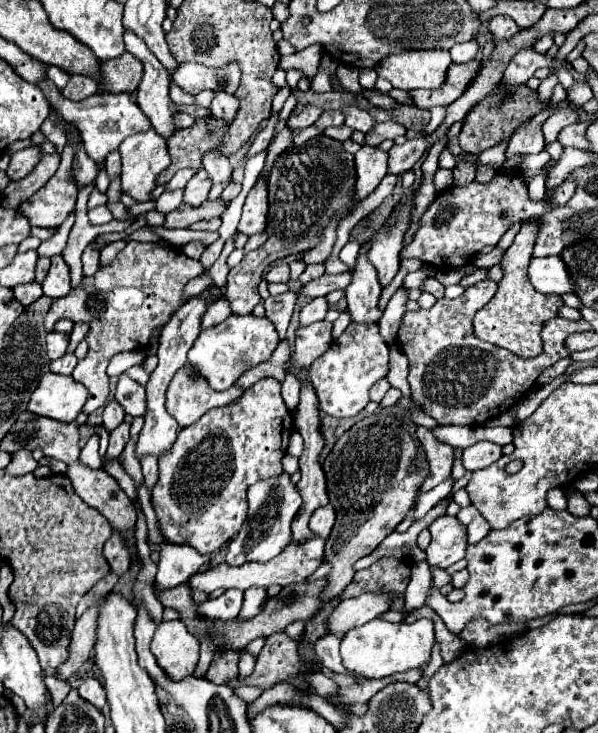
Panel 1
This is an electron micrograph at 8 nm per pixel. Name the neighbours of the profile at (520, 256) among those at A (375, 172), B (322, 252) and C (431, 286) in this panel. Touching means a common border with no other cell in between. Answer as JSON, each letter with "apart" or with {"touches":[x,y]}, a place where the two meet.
{"A":"apart","B":"apart","C":"apart"}

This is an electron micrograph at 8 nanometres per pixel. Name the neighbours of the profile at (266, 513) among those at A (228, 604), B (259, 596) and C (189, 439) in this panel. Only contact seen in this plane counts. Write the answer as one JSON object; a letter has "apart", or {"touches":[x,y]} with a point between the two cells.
{"A":"apart","B":"apart","C":{"touches":[247,500]}}

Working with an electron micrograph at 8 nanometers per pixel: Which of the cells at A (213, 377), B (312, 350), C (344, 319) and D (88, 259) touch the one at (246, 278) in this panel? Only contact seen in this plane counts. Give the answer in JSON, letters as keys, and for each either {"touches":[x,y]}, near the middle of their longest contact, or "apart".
{"A":{"touches":[241,314]},"B":"apart","C":"apart","D":"apart"}

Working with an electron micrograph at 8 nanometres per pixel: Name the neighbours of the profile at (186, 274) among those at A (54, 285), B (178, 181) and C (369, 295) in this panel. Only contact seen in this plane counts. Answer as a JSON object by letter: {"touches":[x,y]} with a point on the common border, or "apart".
{"A":{"touches":[63,294]},"B":"apart","C":"apart"}

